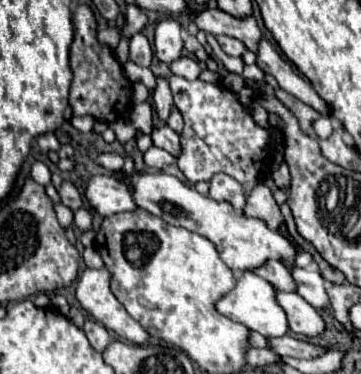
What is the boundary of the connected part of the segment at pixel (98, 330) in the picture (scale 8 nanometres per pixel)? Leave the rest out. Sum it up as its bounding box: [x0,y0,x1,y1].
[84,320,110,352]

